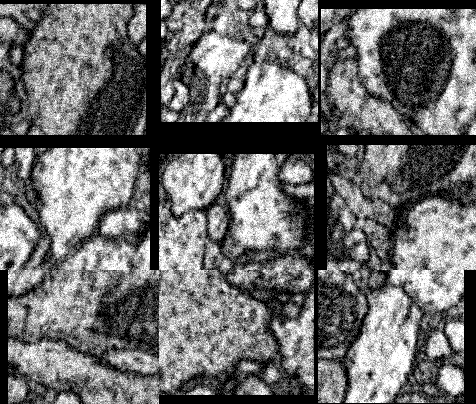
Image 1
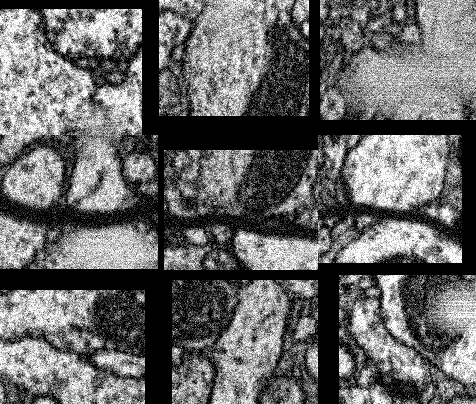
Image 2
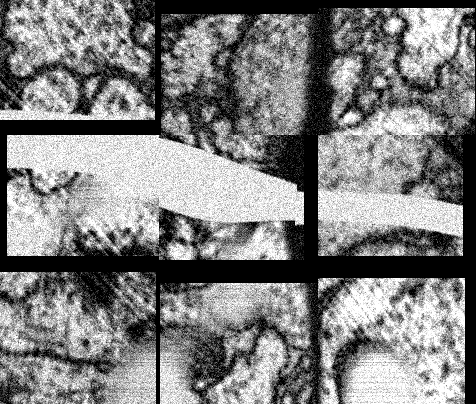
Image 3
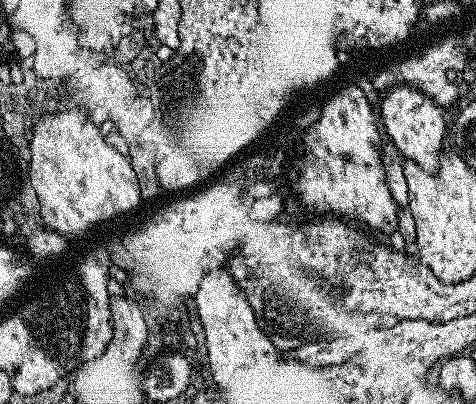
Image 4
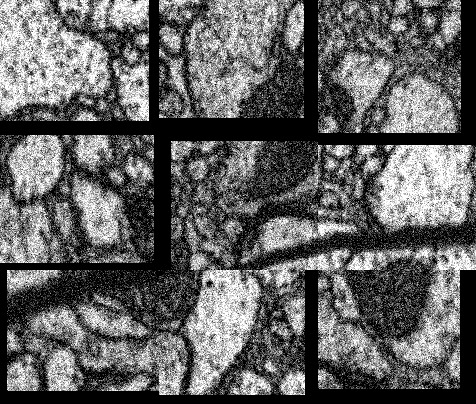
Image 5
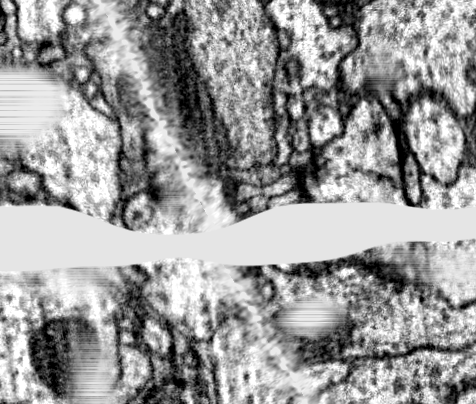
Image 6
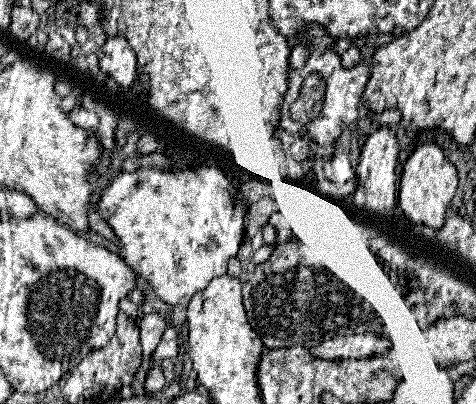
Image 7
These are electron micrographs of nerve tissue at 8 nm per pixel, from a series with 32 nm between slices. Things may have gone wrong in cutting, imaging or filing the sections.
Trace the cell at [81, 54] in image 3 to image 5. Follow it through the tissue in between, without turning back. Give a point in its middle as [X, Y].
[29, 62]

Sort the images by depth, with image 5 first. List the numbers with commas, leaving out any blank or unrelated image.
5, 7, 1, 2, 4, 6, 3

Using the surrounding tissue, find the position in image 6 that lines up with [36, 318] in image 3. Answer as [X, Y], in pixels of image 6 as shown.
[435, 319]

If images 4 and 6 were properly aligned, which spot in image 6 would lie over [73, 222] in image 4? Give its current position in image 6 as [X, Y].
[48, 162]

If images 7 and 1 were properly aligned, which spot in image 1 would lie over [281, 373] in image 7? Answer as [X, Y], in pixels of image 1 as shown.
[327, 383]

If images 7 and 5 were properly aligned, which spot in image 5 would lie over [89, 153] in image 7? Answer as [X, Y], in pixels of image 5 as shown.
[371, 200]

